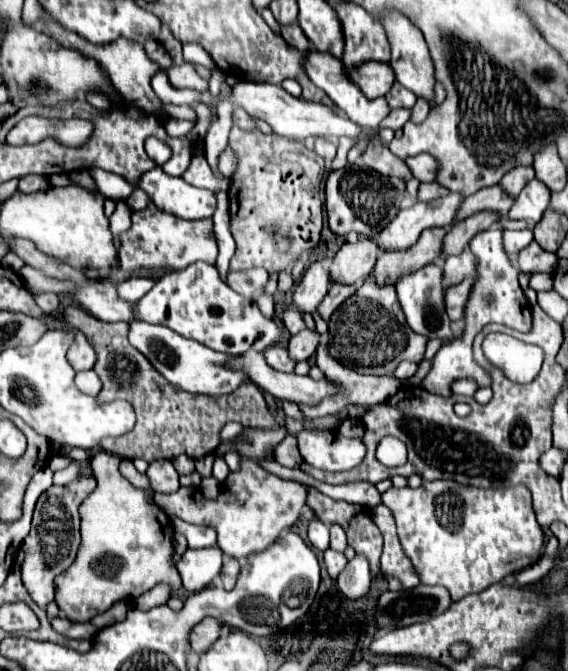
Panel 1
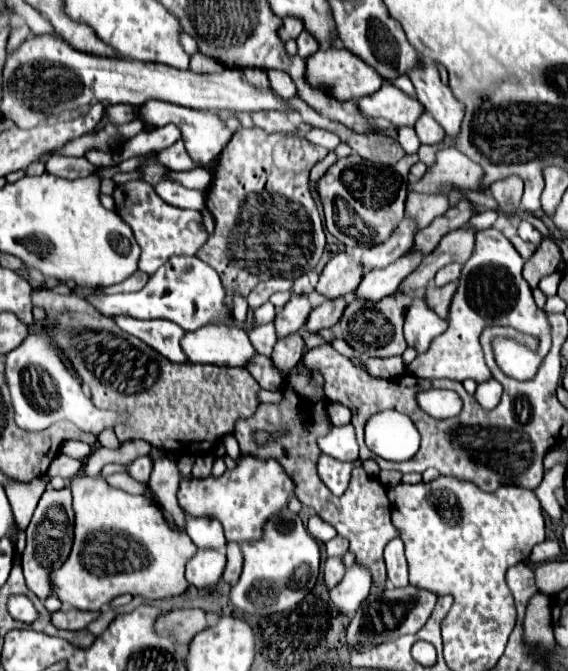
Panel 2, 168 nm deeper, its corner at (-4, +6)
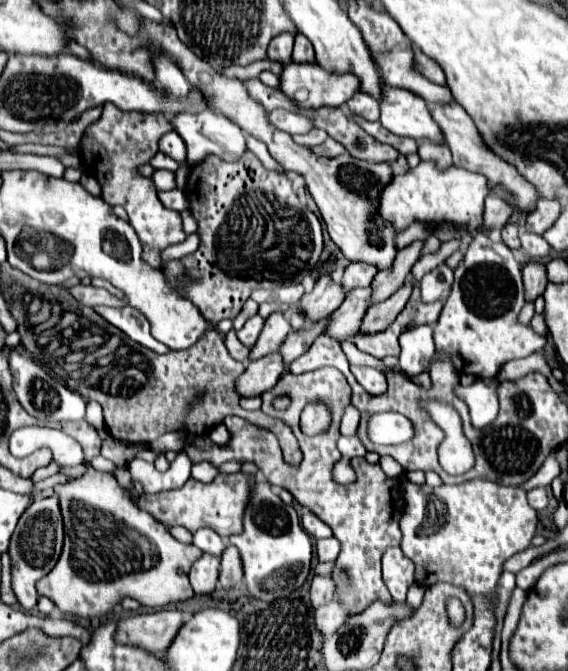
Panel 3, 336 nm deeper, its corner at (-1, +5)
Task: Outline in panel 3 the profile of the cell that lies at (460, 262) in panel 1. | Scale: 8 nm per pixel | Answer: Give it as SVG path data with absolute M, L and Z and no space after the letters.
M439 264L435 270L427 272L419 282L423 302L447 300L451 284L453 284L453 270L447 264Z

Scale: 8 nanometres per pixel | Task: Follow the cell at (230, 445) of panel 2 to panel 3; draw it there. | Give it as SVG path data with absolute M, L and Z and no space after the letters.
M223 423L217 424L210 431L210 439L217 445L225 445L230 439L230 433Z

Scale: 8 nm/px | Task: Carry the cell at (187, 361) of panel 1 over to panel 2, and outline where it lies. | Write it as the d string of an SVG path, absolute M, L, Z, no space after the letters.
M114 315L112 319L116 321L116 325L120 325L120 329L142 339L146 345L156 349L166 359L176 363L186 361L186 355L180 347L180 337L184 335L184 329L180 329L180 325L166 319L142 321L142 319L124 317L124 315Z

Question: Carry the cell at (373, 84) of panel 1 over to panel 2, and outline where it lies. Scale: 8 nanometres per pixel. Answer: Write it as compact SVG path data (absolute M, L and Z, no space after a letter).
M326 47L318 49L314 55L306 59L306 75L310 85L316 85L318 89L328 89L332 97L338 97L340 101L372 95L380 89L384 79L362 59L358 59L354 53L348 53L348 49L336 49L336 47Z

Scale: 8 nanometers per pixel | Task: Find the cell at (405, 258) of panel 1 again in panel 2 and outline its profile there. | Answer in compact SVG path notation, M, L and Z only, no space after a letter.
M416 253L412 257L400 257L398 261L394 261L392 265L384 267L384 269L374 269L370 273L366 273L358 285L358 289L354 291L356 299L362 301L380 301L388 295L392 295L398 285L420 265L422 255Z

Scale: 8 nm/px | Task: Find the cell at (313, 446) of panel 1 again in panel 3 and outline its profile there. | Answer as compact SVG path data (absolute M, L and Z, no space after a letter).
M341 436L339 442L337 442L337 448L343 454L343 458L347 458L347 460L351 460L355 456L365 456L367 454L365 448L363 448L363 444L355 436L349 436L349 438Z

